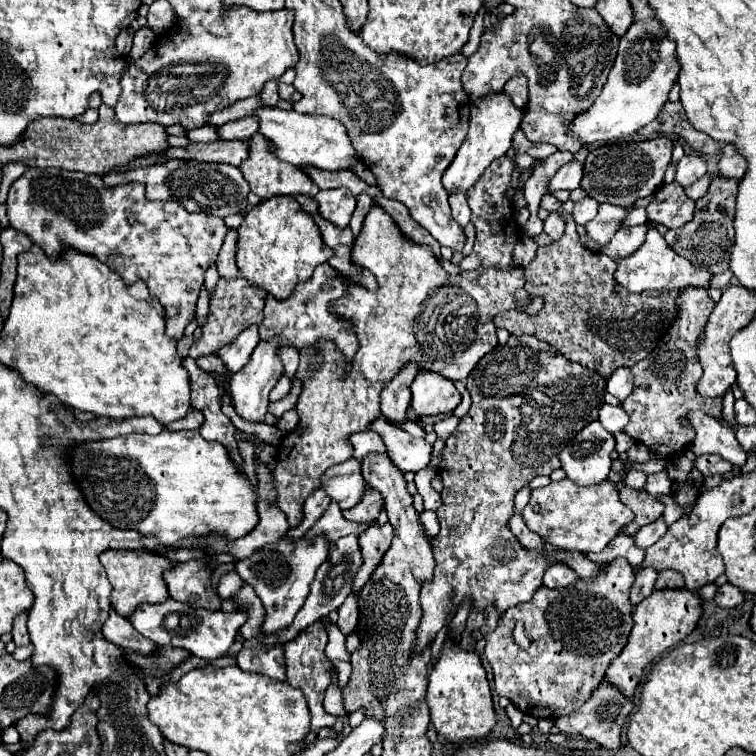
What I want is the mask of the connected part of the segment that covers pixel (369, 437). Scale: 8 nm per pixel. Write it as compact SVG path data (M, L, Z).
M376 431L352 435L352 445L356 459L364 459L368 453L384 453L384 441L380 441L380 435Z

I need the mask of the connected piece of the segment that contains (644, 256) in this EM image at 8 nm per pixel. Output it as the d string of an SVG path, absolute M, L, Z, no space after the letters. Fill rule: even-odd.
M662 239L658 241L646 241L640 245L640 249L628 257L616 259L616 273L614 279L618 285L626 287L630 293L642 293L646 289L684 289L688 285L708 285L712 273L708 269L692 265L688 259L680 257L668 243Z

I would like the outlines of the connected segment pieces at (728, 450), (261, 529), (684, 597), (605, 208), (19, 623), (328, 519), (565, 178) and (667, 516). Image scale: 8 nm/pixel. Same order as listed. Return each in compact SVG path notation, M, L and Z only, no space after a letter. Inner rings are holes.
M692 411L690 419L696 429L696 439L690 445L694 455L714 453L714 455L720 455L722 459L730 461L732 465L746 463L748 455L740 449L740 443L736 441L734 431L730 427L720 425L714 417L700 413L700 411Z
M260 463L256 467L256 473L258 473L258 481L260 481L260 487L258 487L258 493L260 493L260 503L258 503L260 521L248 535L244 535L238 541L228 543L224 547L224 551L234 555L236 559L250 557L256 549L260 549L268 543L276 543L288 531L288 521L286 521L284 513L280 513L280 509L276 509L276 505L272 505L272 501L276 499L276 493L272 493L270 469L266 469Z
M688 589L654 591L648 599L644 599L640 605L634 607L634 613L632 613L634 627L630 631L630 639L626 647L622 649L622 653L608 665L604 683L614 685L626 699L632 699L640 683L640 677L644 673L644 667L648 667L654 659L658 659L668 647L680 643L686 635L690 635L700 615L702 615L702 607L700 607L700 597L696 591L688 591Z
M602 203L598 209L598 215L584 225L586 237L596 241L600 247L604 247L606 243L610 243L612 235L616 235L616 231L622 227L622 221L626 219L626 215L630 211L632 211L632 207Z
M20 613L14 621L14 627L12 627L12 635L14 635L14 643L16 647L22 647L22 645L28 645L30 643L30 637L28 637L28 629L26 629L26 613Z
M330 503L330 507L326 509L326 513L320 517L320 521L306 533L308 537L316 537L316 533L326 533L330 537L330 541L336 541L338 537L344 535L360 535L364 531L368 531L372 525L376 523L354 523L354 521L346 521L342 517L342 511L338 505Z
M570 161L570 163L566 163L564 167L560 167L554 177L548 179L546 193L556 193L556 191L560 191L560 189L574 191L574 189L580 187L580 179L582 179L582 163Z
M671 495L658 497L665 505L664 513L662 515L664 522L667 525L671 525L676 522L680 517L684 516L682 507L672 499Z

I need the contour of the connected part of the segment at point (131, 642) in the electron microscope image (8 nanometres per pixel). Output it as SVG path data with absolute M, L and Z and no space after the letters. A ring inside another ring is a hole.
M110 611L110 617L108 621L104 623L102 627L102 633L104 637L108 637L112 643L124 647L124 649L130 649L130 651L136 651L136 653L142 653L142 655L150 655L154 651L158 651L156 643L148 641L144 635L140 635L134 625L126 619L126 617L120 617L116 611Z

